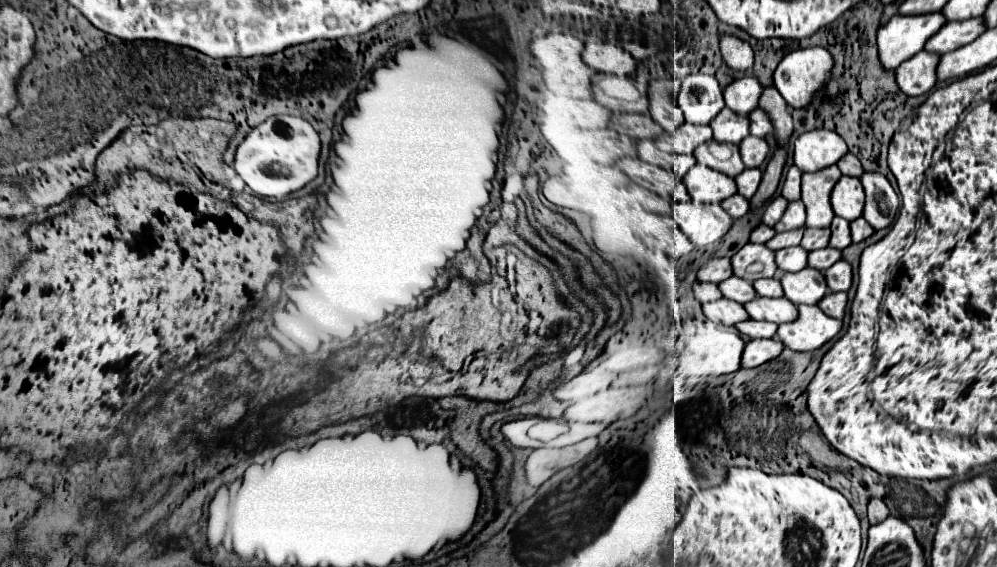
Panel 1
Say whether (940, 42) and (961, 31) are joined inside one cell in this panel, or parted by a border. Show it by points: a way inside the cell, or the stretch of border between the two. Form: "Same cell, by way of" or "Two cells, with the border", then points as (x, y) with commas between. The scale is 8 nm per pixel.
Same cell, by way of (939, 38)

